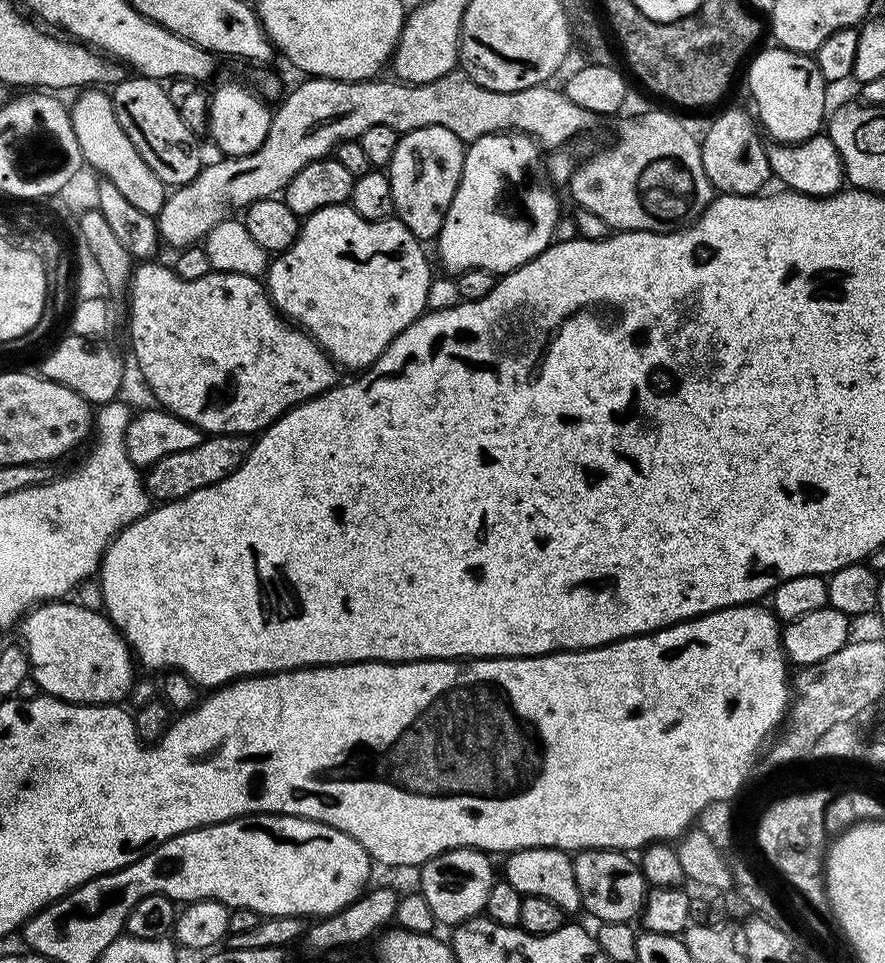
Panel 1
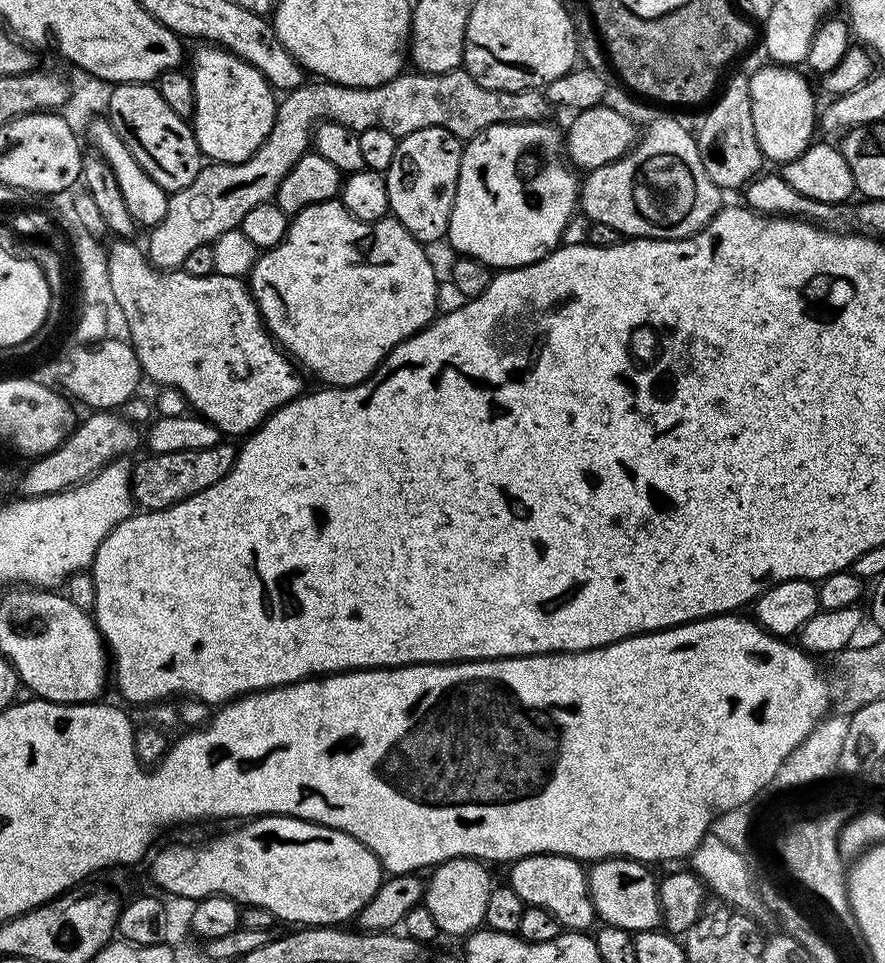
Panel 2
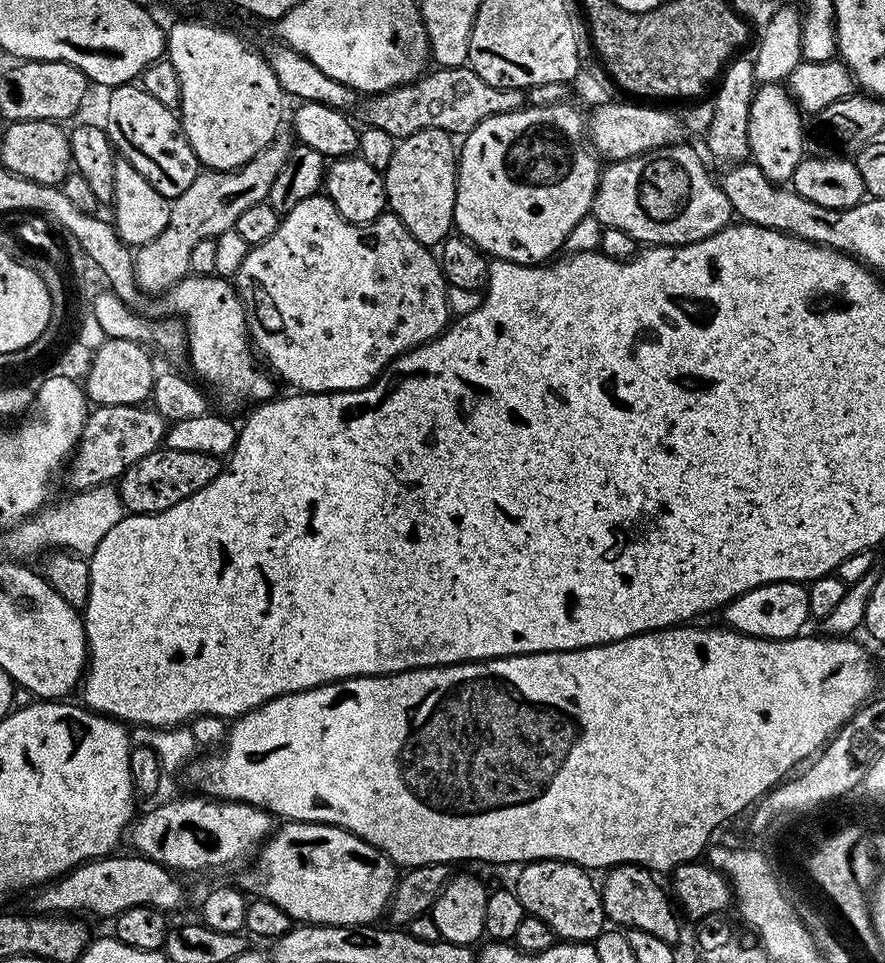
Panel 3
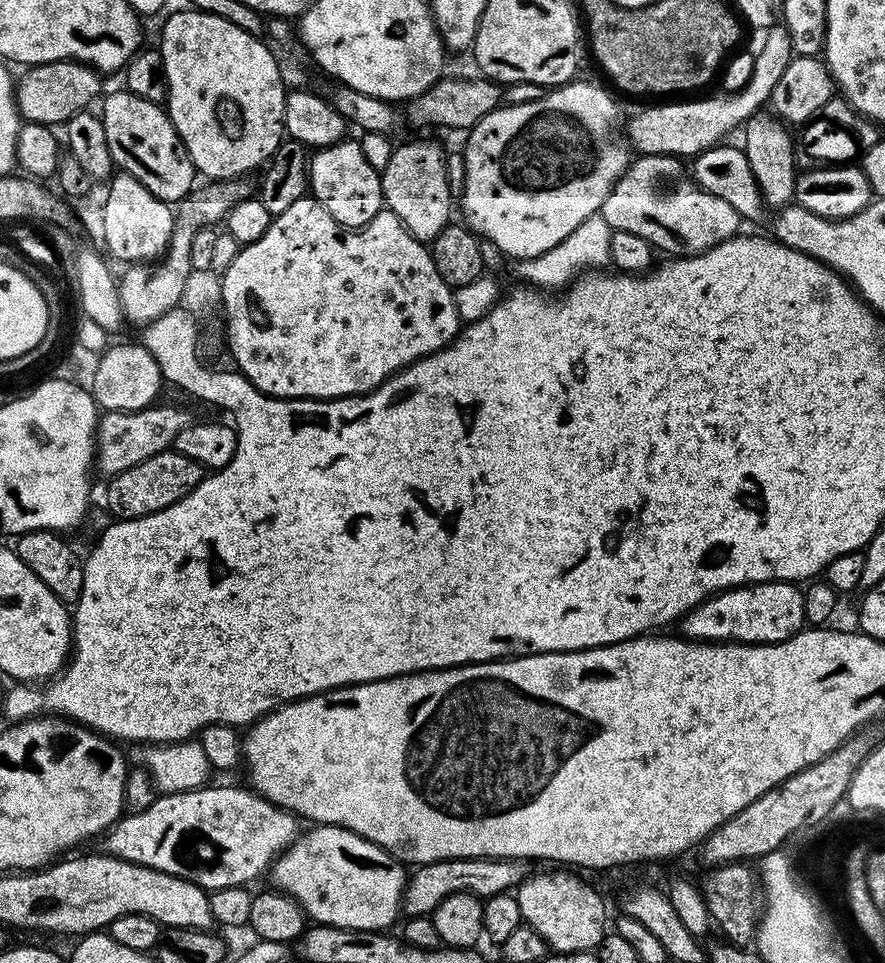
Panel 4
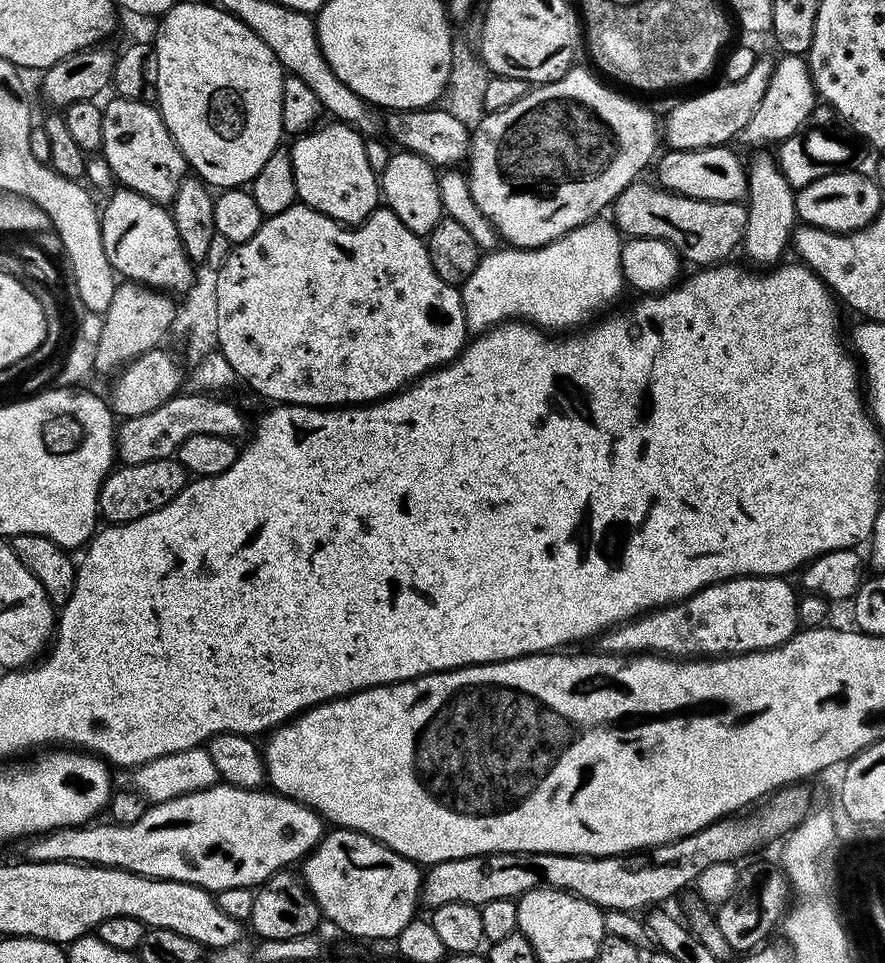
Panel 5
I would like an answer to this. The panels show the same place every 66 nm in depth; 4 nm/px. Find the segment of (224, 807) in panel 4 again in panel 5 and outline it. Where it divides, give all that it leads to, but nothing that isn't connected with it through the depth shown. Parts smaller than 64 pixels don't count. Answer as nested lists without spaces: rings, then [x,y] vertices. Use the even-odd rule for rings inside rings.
[[[217,782],[211,784],[209,788],[200,788],[197,792],[187,792],[178,798],[170,798],[162,800],[148,806],[145,813],[142,814],[136,822],[130,822],[128,825],[115,824],[113,822],[89,822],[79,828],[55,828],[52,832],[45,832],[39,836],[33,836],[23,845],[25,861],[31,862],[70,862],[71,864],[101,864],[103,868],[121,868],[127,872],[133,872],[139,876],[149,876],[155,880],[177,880],[178,882],[186,882],[187,884],[196,884],[200,888],[204,888],[207,892],[213,894],[222,890],[234,890],[234,886],[242,886],[243,888],[255,889],[274,875],[275,872],[283,872],[292,863],[303,861],[304,857],[319,846],[321,840],[326,835],[326,821],[324,817],[319,816],[312,808],[300,804],[297,800],[291,800],[278,792],[271,790],[261,790],[257,788],[240,788],[238,785],[227,784],[225,782]]]

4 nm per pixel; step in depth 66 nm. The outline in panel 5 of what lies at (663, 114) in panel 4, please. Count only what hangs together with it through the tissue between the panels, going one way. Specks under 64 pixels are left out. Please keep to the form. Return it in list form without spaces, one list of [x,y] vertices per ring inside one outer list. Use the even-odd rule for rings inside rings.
[[[764,58],[757,59],[754,70],[746,74],[746,78],[719,82],[713,88],[676,104],[668,112],[668,117],[662,120],[662,140],[671,151],[686,149],[719,148],[727,145],[728,140],[736,140],[744,127],[754,117],[762,96],[770,83],[773,61]]]

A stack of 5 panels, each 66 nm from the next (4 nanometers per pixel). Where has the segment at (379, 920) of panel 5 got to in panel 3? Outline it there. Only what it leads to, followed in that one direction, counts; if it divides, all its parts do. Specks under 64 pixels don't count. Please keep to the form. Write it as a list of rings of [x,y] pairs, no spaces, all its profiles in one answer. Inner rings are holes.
[[[281,823],[260,845],[251,864],[252,869],[238,881],[239,887],[253,897],[274,902],[293,921],[306,924],[376,924],[385,915],[398,879],[397,865],[386,853],[332,824]]]

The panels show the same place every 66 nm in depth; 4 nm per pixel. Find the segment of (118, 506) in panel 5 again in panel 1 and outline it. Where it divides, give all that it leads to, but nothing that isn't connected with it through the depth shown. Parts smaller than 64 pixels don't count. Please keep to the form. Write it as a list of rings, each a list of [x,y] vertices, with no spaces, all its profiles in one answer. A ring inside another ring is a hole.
[[[243,435],[213,436],[201,439],[198,446],[190,450],[178,450],[178,454],[170,454],[162,458],[151,468],[147,469],[143,477],[144,486],[148,489],[148,495],[153,501],[167,502],[169,500],[181,500],[194,490],[202,490],[206,486],[214,486],[222,482],[231,472],[236,472],[238,466],[248,456],[249,441]]]

